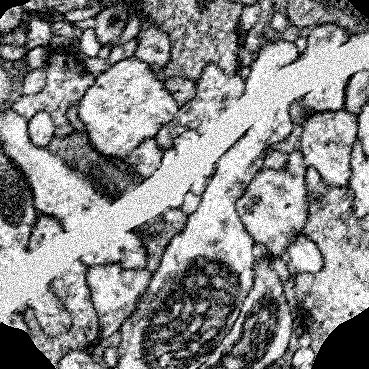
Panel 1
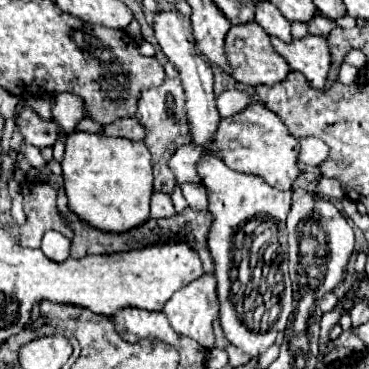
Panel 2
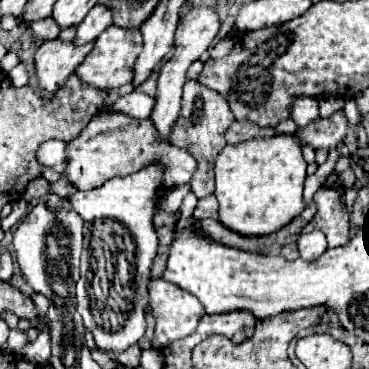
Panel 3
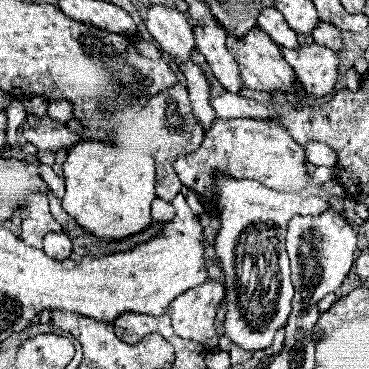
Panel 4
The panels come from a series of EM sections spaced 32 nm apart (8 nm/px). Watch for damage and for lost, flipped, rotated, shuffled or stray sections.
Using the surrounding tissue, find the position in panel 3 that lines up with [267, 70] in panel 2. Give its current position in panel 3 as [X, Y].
[101, 70]

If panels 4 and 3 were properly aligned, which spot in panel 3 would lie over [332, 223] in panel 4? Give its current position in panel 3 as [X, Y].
[36, 223]

